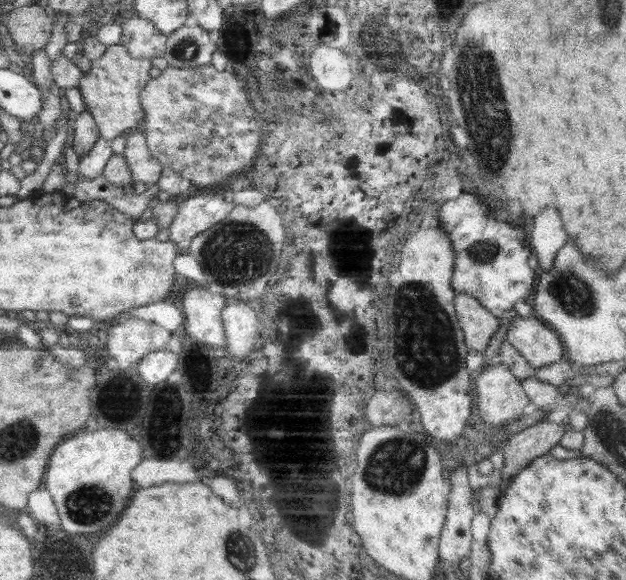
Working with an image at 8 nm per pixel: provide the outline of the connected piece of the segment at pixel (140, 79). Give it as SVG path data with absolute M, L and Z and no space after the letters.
M120 43L108 46L101 57L92 60L91 69L84 73L78 88L101 138L111 141L140 127L145 115L140 94L151 79L149 70L152 67L151 60L131 57L128 49Z

